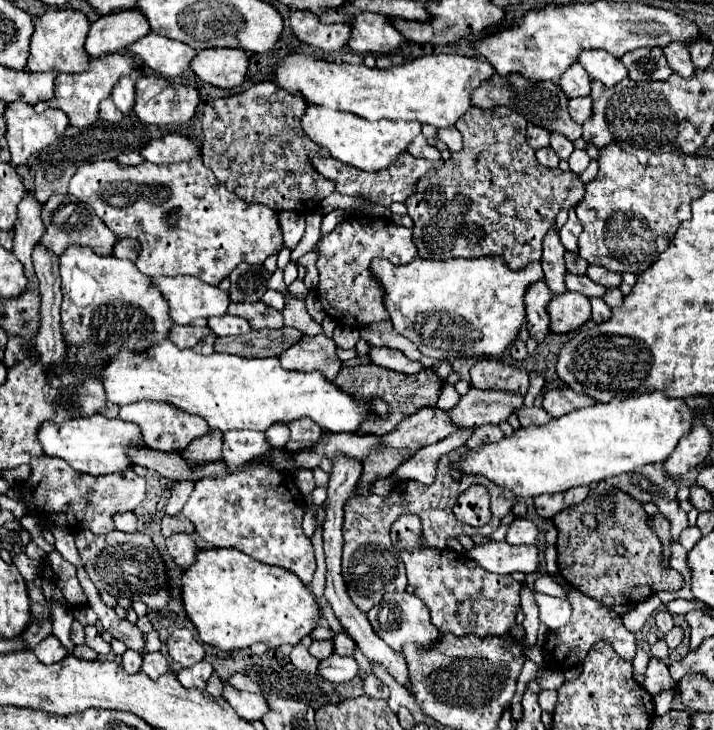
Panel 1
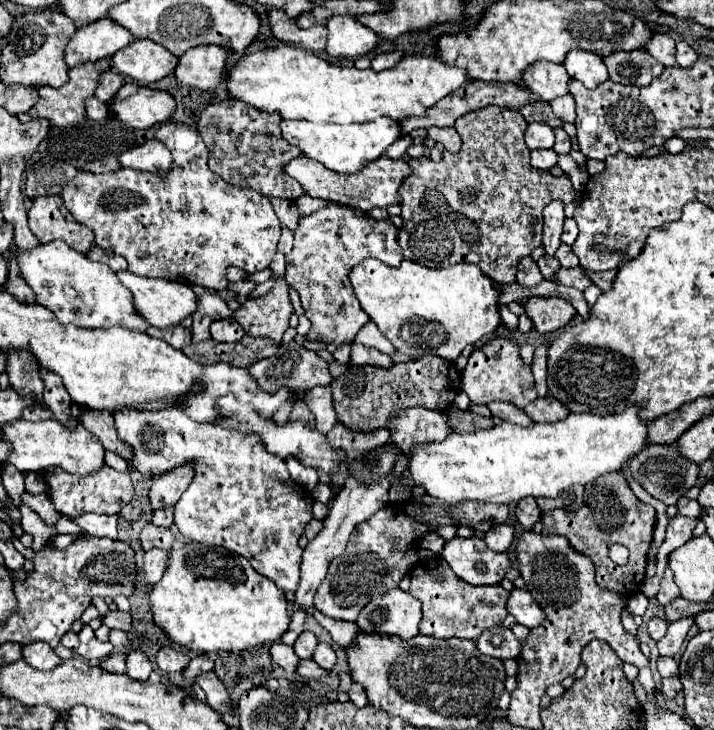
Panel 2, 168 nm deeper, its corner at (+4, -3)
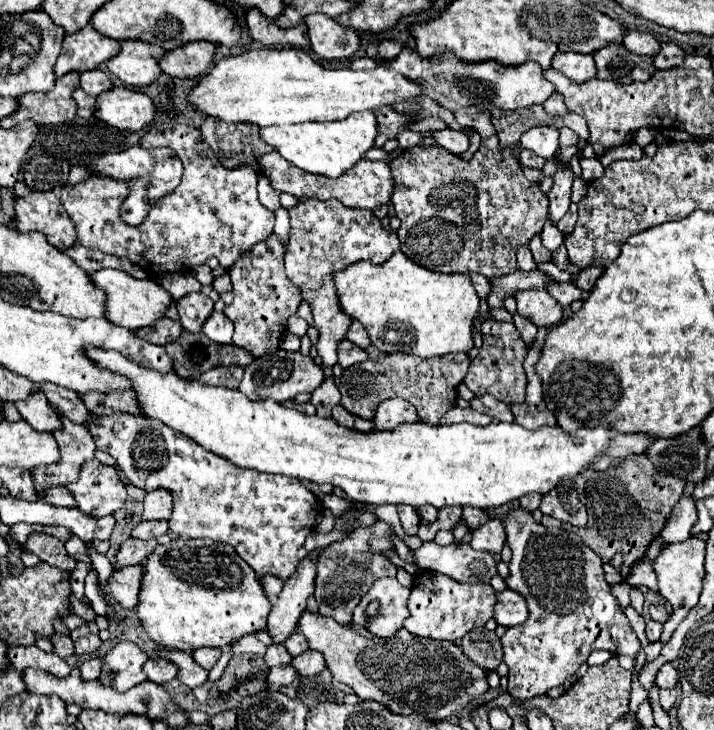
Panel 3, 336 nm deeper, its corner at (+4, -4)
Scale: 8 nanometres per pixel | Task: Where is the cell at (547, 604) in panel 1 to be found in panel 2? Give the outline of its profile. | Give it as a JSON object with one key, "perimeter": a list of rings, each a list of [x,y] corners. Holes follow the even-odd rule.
{"perimeter":[[[514,589],[510,593],[506,609],[516,619],[516,623],[524,627],[536,627],[544,621],[544,611],[540,609],[540,605],[532,599],[532,595],[526,589]]]}

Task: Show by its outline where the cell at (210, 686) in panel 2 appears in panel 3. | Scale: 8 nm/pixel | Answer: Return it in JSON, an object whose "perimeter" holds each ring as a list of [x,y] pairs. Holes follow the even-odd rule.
{"perimeter":[[[162,650],[162,656],[178,664],[178,680],[182,684],[190,688],[198,688],[208,680],[208,670],[198,666],[190,654],[178,652],[178,650]]]}

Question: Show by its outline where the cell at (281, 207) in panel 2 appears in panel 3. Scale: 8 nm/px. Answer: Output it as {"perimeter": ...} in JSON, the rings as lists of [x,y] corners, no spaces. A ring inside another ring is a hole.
{"perimeter":[[[260,178],[258,180],[258,196],[260,196],[260,202],[268,210],[272,210],[272,212],[276,212],[276,210],[282,208],[282,204],[280,204],[280,192],[276,188],[272,188],[272,184],[270,184],[268,178]]]}

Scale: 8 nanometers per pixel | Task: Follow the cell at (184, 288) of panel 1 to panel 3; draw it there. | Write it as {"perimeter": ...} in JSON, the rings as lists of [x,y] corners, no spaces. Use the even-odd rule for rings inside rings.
{"perimeter":[[[98,270],[90,276],[94,278],[94,284],[100,284],[100,288],[104,288],[108,294],[108,300],[106,300],[108,320],[122,326],[122,328],[138,330],[138,328],[152,326],[160,318],[164,318],[168,306],[174,302],[174,298],[152,278],[138,280],[122,270]]]}

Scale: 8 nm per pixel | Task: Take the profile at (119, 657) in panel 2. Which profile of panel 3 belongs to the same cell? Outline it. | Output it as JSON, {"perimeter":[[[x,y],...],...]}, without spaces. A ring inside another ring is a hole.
{"perimeter":[[[90,658],[90,660],[86,660],[82,666],[80,666],[80,674],[82,674],[82,678],[86,678],[86,680],[96,680],[98,676],[100,676],[100,672],[102,672],[102,658]]]}

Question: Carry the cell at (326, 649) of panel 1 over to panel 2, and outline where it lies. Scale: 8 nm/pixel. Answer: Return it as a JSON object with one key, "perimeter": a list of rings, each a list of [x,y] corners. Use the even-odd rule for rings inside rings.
{"perimeter":[[[304,631],[304,633],[300,633],[300,637],[294,643],[294,653],[300,659],[310,659],[312,653],[314,653],[314,649],[316,649],[316,645],[318,645],[318,639],[314,637],[314,633]]]}

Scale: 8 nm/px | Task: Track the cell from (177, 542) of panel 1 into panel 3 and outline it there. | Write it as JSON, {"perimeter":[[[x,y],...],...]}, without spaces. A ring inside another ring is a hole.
{"perimeter":[[[136,564],[136,566],[126,566],[116,570],[110,578],[108,578],[108,586],[102,588],[108,596],[114,596],[114,600],[122,606],[122,608],[136,608],[138,604],[138,594],[140,594],[140,586],[142,586],[142,578],[144,578],[144,566]]]}

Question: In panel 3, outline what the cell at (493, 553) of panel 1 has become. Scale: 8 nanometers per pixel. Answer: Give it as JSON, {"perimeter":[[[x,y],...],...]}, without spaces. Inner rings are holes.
{"perimeter":[[[424,542],[420,550],[414,552],[416,564],[422,570],[434,570],[434,572],[442,572],[446,576],[452,576],[456,582],[462,584],[480,584],[480,582],[490,582],[492,576],[498,574],[498,562],[490,552],[482,552],[482,550],[474,550],[470,544],[456,544],[452,542],[450,546],[440,546],[436,542]]]}

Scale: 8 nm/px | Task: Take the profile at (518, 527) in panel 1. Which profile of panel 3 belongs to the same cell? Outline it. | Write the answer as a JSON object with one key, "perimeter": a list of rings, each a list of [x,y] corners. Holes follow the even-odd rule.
{"perimeter":[[[490,518],[486,524],[482,524],[478,530],[472,532],[470,546],[474,550],[488,550],[492,554],[498,554],[506,542],[504,526],[498,518]]]}

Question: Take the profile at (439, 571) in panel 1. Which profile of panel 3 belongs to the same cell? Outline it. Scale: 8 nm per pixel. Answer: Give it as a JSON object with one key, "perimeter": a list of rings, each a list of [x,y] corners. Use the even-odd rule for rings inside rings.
{"perimeter":[[[424,570],[414,576],[412,594],[408,600],[410,616],[404,628],[420,638],[458,642],[472,628],[484,626],[494,616],[496,602],[498,598],[490,584],[460,584],[446,574]]]}

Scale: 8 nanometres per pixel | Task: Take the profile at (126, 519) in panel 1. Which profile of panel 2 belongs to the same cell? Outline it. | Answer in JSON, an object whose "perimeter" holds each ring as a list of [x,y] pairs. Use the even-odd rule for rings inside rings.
{"perimeter":[[[86,513],[74,519],[74,523],[90,537],[110,537],[116,539],[116,519],[118,515],[94,515]]]}

